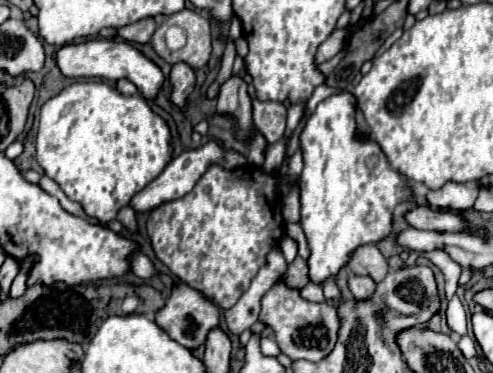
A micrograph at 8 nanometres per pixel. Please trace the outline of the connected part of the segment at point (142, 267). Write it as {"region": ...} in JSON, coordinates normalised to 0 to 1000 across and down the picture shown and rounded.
{"region":[[[282,678],[278,689],[266,689],[266,727],[274,737],[290,743],[290,748],[306,748],[318,732],[310,700],[298,684],[290,684],[290,678]]]}

